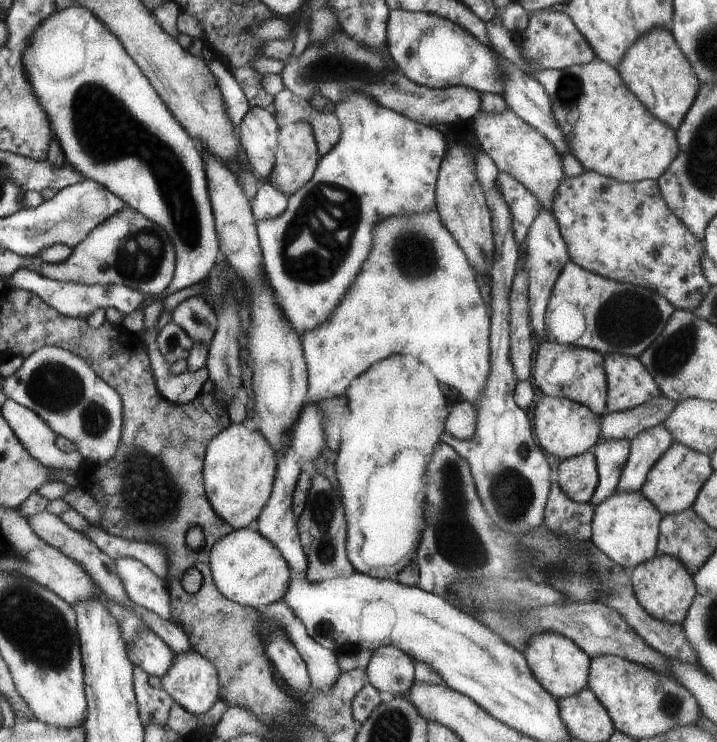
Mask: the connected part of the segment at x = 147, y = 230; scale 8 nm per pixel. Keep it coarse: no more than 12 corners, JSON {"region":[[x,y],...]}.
{"region":[[125,206],[67,260],[35,272],[55,282],[165,294],[175,248]]}

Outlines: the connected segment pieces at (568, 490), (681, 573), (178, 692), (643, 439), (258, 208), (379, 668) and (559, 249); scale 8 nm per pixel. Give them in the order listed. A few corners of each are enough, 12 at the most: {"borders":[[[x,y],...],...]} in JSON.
{"borders":[[[593,450],[563,460],[557,480],[577,504],[591,500],[597,484]],[[677,558],[635,566],[633,594],[653,620],[681,624],[695,600]],[[185,652],[161,688],[197,718],[219,700],[215,666]],[[663,424],[631,440],[615,494],[639,492],[671,448]],[[265,182],[253,190],[251,212],[273,220],[285,212],[289,198]],[[397,646],[371,654],[365,680],[383,698],[407,698],[415,662]],[[551,210],[525,234],[529,318],[545,340],[545,314],[569,250]]]}

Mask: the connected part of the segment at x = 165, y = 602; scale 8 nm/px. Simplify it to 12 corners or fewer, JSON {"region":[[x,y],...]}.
{"region":[[115,558],[135,606],[171,620],[167,584],[135,558]]}

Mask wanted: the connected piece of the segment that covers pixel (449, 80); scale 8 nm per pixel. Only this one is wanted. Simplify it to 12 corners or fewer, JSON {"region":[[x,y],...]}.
{"region":[[391,10],[399,72],[503,96],[501,56],[437,14]]}

